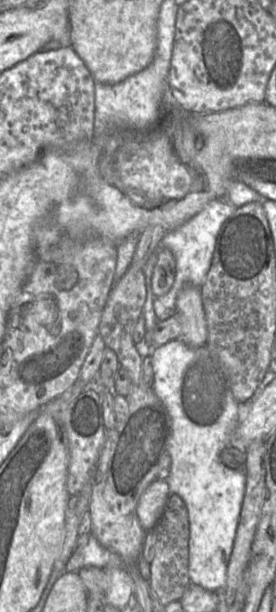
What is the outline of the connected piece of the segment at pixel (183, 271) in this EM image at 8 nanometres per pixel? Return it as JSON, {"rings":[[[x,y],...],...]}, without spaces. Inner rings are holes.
{"rings":[[[214,200],[208,203],[198,214],[180,227],[165,232],[157,250],[150,256],[144,266],[146,282],[146,295],[153,300],[154,313],[158,321],[164,321],[176,313],[176,299],[178,293],[185,285],[193,285],[201,288],[206,281],[210,269],[216,239],[223,223],[233,214],[238,207],[225,200]],[[161,249],[169,249],[175,259],[175,278],[170,290],[160,297],[155,297],[151,289],[153,269],[157,262],[157,253]]]}

